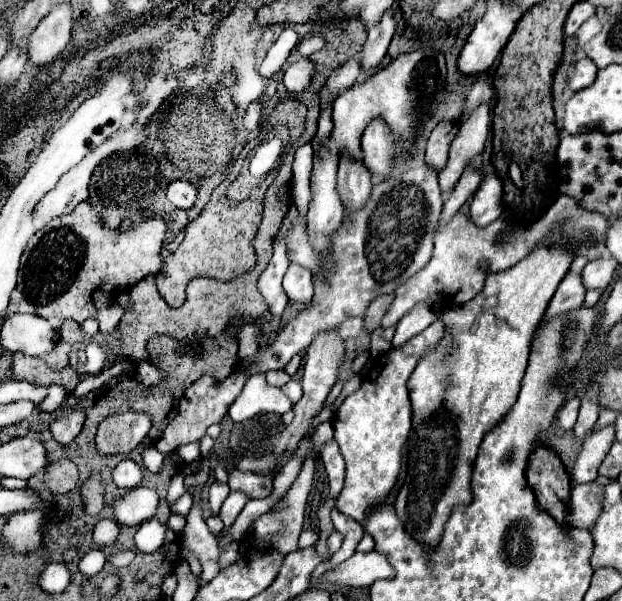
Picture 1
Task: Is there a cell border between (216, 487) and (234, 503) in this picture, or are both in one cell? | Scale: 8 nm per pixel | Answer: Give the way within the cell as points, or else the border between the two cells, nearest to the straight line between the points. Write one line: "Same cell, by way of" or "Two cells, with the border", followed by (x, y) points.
Two cells, with the border (218, 515), (221, 506), (223, 505), (225, 498), (227, 498), (227, 496), (230, 494), (230, 491)

